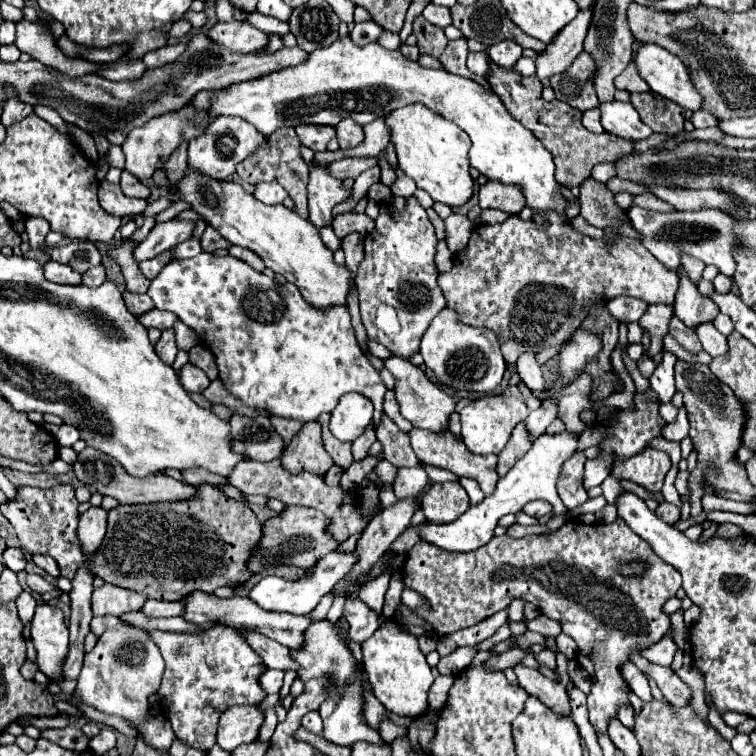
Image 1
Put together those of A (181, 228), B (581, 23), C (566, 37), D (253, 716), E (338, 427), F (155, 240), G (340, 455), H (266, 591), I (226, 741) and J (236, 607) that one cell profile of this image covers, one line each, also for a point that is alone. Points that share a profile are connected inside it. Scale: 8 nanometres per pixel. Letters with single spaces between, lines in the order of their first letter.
A F
B C
D I
E
G
H
J

